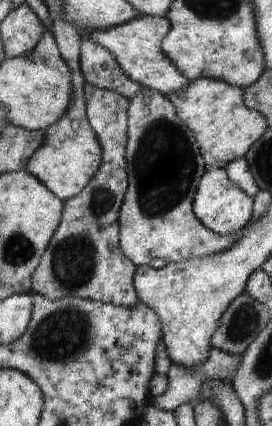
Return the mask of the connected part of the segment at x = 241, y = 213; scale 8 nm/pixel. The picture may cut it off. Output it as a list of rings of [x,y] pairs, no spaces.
[[[206,167],[205,174],[197,188],[196,200],[193,202],[193,213],[209,230],[228,236],[241,232],[252,221],[253,205],[253,199],[231,181],[226,169]]]

